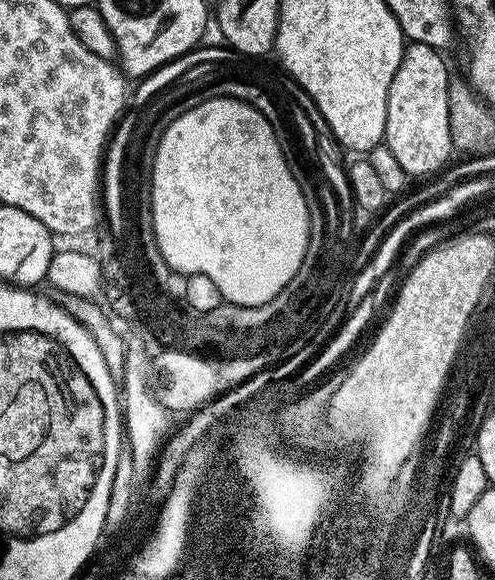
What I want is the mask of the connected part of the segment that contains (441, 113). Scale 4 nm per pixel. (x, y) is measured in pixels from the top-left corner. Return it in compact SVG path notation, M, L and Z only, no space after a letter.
M410 42L401 54L395 77L391 77L383 142L411 177L433 175L451 159L453 142L447 125L447 89L451 72L444 57L440 50L430 45Z

